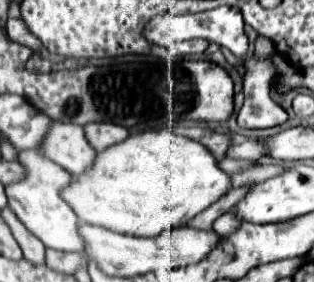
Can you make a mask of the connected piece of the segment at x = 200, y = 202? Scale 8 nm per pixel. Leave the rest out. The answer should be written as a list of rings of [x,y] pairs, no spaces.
[[[170,129],[142,131],[126,137],[126,141],[120,141],[110,149],[100,151],[94,165],[86,169],[86,173],[74,175],[72,183],[62,189],[62,199],[74,209],[82,223],[136,237],[156,237],[170,227],[186,225],[194,215],[226,195],[230,175],[222,173],[216,163],[216,157],[206,147],[192,139],[174,135]]]

